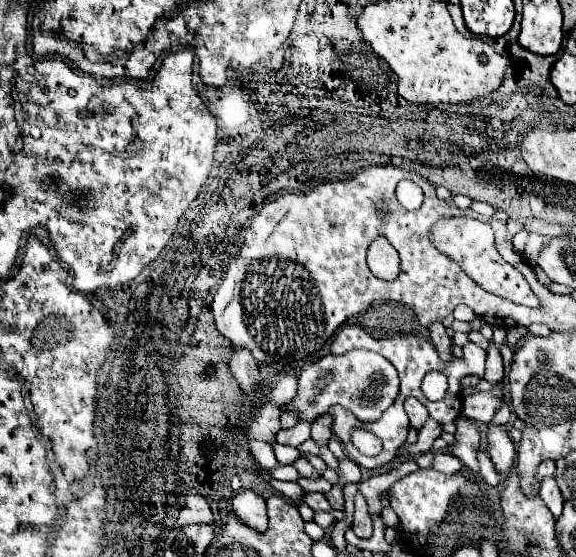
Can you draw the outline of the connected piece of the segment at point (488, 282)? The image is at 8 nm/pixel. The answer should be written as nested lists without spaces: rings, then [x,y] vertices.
[[[458,216],[458,218],[448,218],[448,220],[440,220],[434,230],[432,230],[432,242],[436,244],[438,250],[442,250],[444,254],[448,254],[452,260],[456,260],[462,270],[484,290],[498,294],[506,300],[512,300],[516,304],[524,304],[524,306],[532,306],[532,308],[540,308],[540,300],[538,296],[534,296],[532,288],[528,286],[526,278],[508,262],[502,260],[502,256],[496,252],[494,248],[494,232],[490,228],[490,224],[480,222],[472,216]]]

